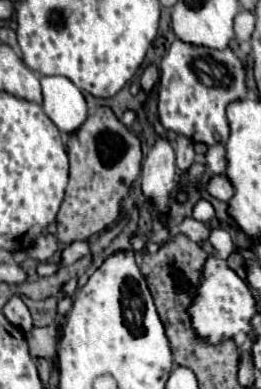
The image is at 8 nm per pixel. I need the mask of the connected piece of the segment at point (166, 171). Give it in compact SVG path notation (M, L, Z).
M157 137L151 151L143 161L141 189L145 197L153 199L153 209L165 213L169 209L171 191L175 187L175 151L173 143L165 137Z

